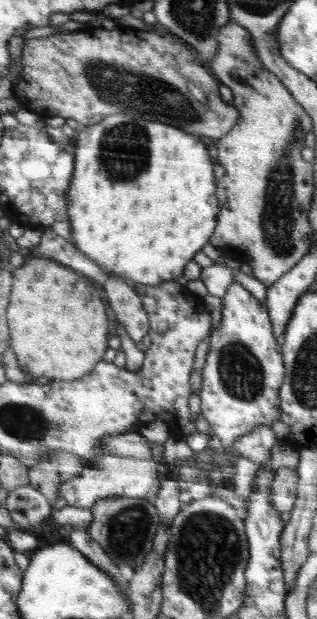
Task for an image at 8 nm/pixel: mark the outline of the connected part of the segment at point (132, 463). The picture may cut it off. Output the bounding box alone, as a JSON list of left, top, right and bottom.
[59,455,159,509]

